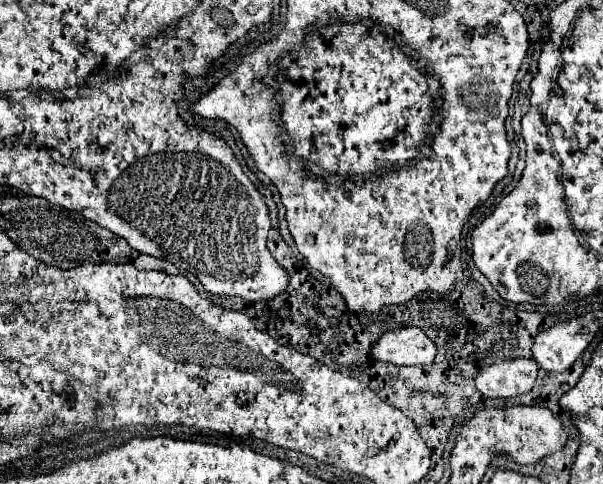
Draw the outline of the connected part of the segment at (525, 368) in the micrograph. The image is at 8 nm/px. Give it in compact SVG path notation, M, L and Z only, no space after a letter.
M504 359L482 365L476 375L476 389L486 397L514 397L532 389L538 375L534 359Z

